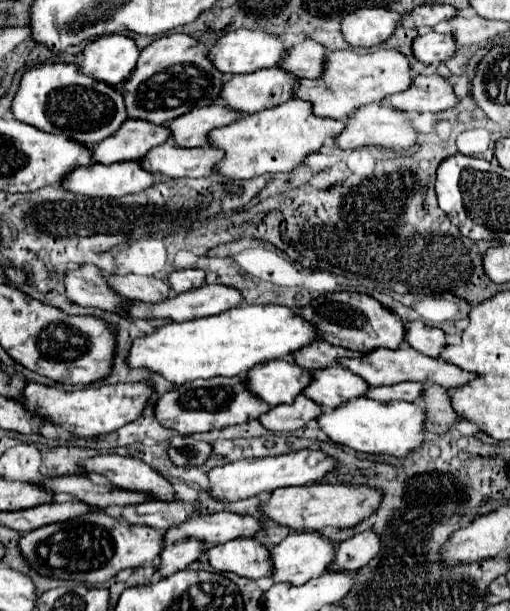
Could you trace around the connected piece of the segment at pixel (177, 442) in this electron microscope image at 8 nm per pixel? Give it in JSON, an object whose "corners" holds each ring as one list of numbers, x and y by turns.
{"corners":[[176,435,170,439,168,457,178,467,200,467,208,461,212,453,212,445,200,439,194,439,192,435]]}

